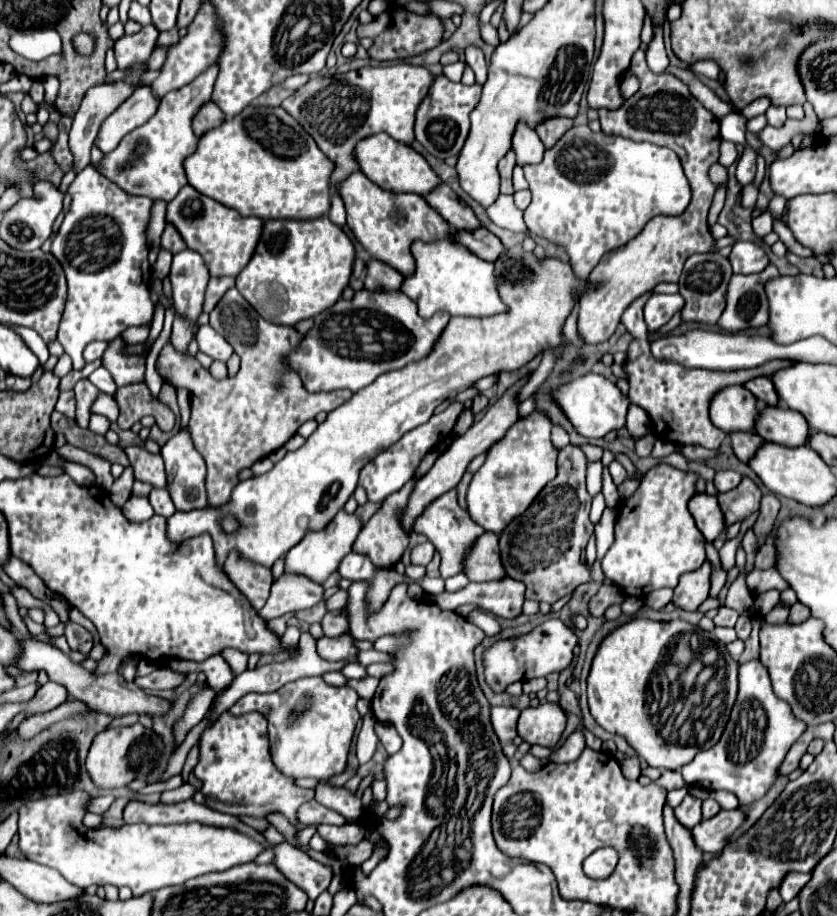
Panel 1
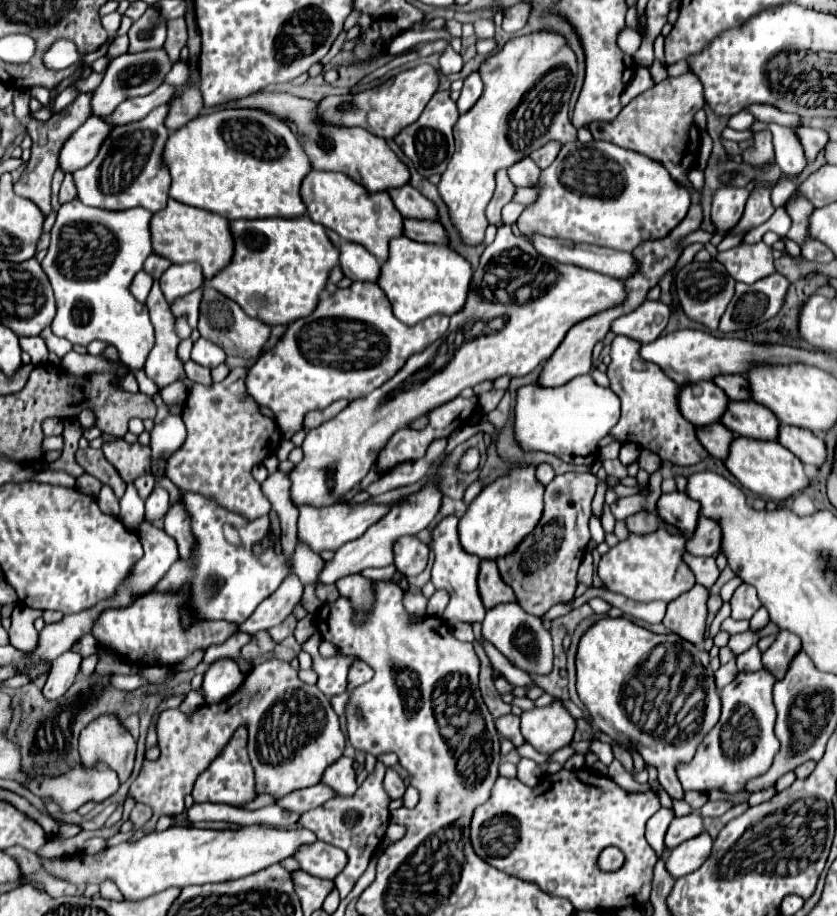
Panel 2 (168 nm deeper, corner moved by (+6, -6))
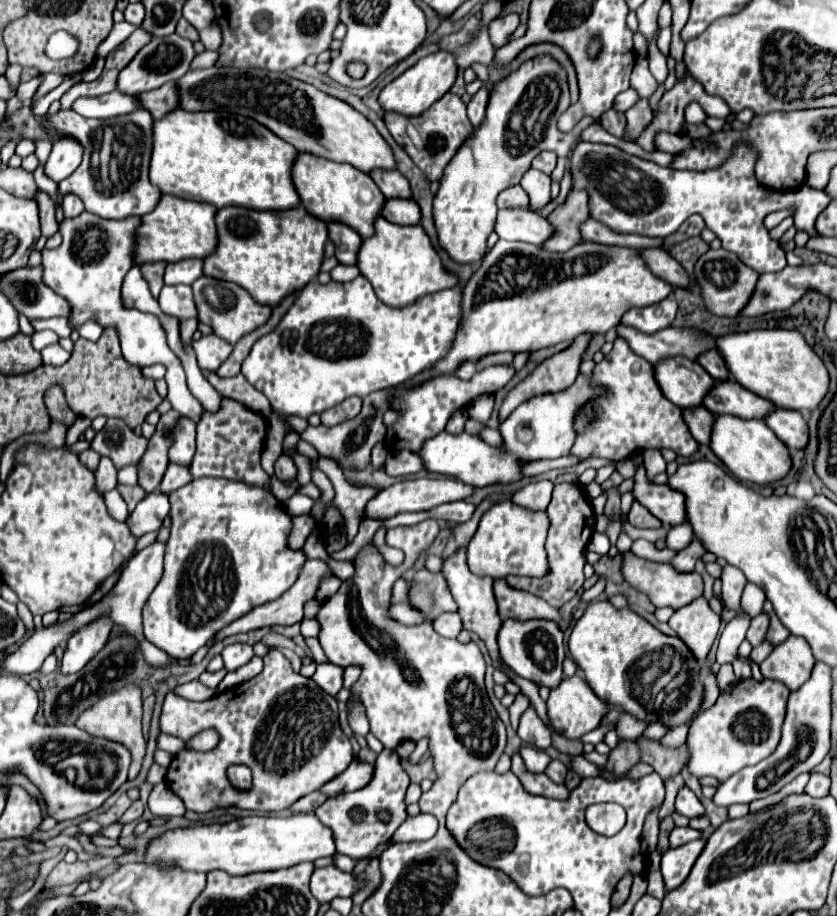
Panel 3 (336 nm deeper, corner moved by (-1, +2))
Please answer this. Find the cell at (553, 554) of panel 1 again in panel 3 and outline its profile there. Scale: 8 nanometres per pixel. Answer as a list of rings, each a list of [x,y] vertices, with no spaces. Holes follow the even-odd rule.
[[[580,482],[556,484],[552,492],[552,502],[548,506],[548,516],[550,516],[550,530],[546,538],[546,554],[548,554],[550,572],[544,578],[506,578],[506,582],[514,588],[520,588],[520,590],[536,594],[538,598],[544,598],[554,608],[560,608],[568,600],[572,600],[584,584],[582,550],[586,548],[594,532],[594,508],[588,500],[586,488]]]

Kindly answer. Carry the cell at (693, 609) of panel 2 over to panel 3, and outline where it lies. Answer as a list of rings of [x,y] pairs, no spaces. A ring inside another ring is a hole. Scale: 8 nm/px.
[[[704,596],[676,610],[670,618],[670,628],[688,644],[698,660],[704,660],[718,636],[720,616],[710,608]]]

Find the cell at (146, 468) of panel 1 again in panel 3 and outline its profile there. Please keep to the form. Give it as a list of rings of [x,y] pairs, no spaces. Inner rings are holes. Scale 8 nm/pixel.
[[[112,418],[94,436],[90,446],[100,456],[108,456],[116,468],[124,468],[124,466],[138,466],[148,446],[148,440],[144,436],[136,436],[124,422]]]

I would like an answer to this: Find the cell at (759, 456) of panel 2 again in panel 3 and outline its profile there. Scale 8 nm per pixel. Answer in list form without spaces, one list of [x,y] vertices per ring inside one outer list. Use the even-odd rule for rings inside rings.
[[[716,416],[710,448],[742,482],[766,486],[786,478],[792,470],[792,458],[788,448],[784,446],[784,442],[780,442],[780,438],[776,438],[776,434],[764,422],[744,422],[732,416]]]

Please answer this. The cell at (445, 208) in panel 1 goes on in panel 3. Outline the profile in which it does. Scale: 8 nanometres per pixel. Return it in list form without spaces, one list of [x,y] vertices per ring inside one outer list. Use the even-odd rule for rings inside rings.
[[[374,170],[370,172],[370,176],[374,178],[374,182],[378,184],[378,188],[386,198],[404,198],[404,200],[412,198],[410,184],[398,170]]]

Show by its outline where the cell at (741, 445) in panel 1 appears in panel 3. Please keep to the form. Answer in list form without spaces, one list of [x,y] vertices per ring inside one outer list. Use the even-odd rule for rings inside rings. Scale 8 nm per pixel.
[[[698,406],[698,408],[692,408],[692,410],[684,410],[684,420],[686,420],[692,436],[700,444],[710,444],[714,418],[716,416],[710,410],[704,410],[704,406]]]

